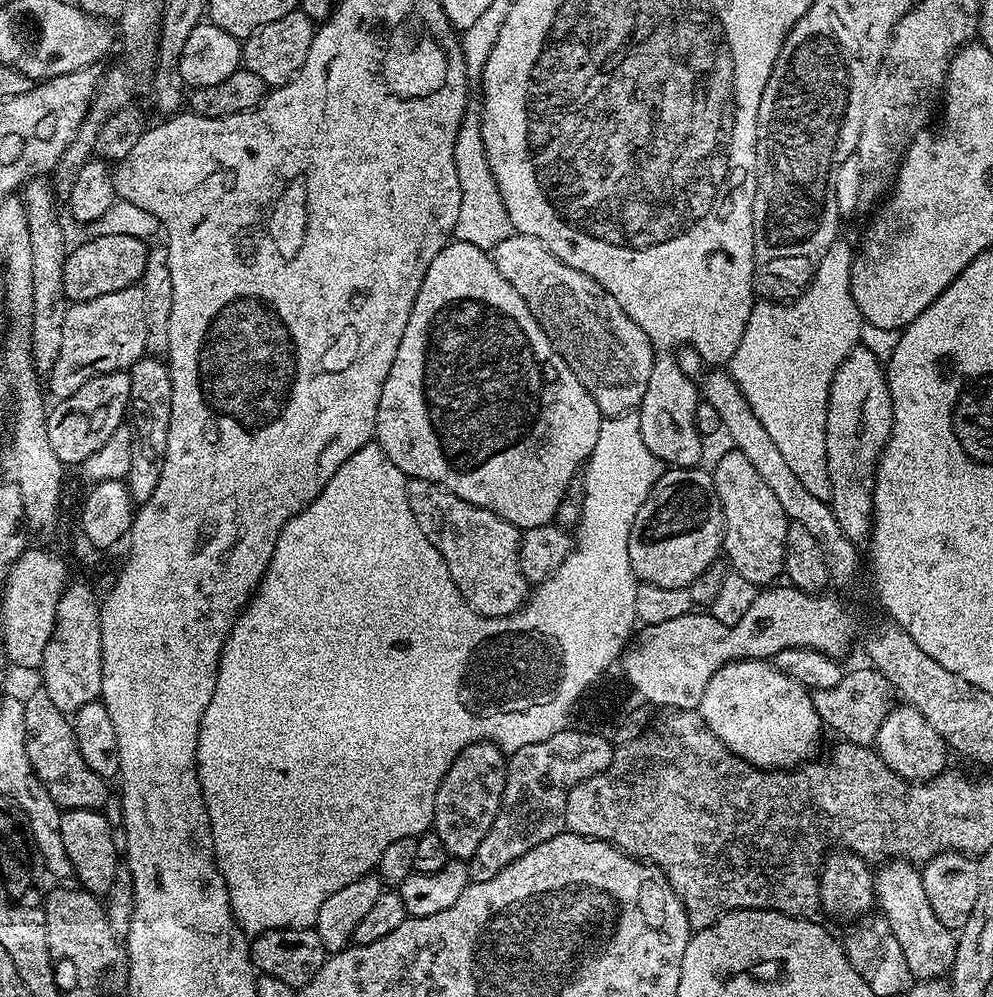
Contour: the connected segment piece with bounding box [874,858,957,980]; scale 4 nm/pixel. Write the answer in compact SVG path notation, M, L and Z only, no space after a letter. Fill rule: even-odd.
M893 858L883 861L874 872L876 898L892 936L898 938L902 954L906 954L906 966L910 966L913 977L916 980L934 980L951 973L957 933L938 922L938 914L934 914L930 898L926 898L926 886L922 886L920 873L921 869L910 860Z

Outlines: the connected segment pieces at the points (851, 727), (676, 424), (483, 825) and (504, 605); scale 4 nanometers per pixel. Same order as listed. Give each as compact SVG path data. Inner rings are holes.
M865 666L845 671L842 682L838 686L830 686L830 690L812 692L814 708L818 710L821 721L828 724L840 735L841 741L849 744L872 746L876 743L878 730L882 730L882 722L892 713L894 707L894 689L890 681L877 668Z
M658 358L654 362L650 382L646 385L646 394L638 409L644 448L657 456L665 466L695 468L701 463L700 455L704 452L705 441L696 429L698 384L692 379L675 359Z
M491 740L474 742L466 746L466 750L458 754L458 758L454 758L450 770L446 770L446 778L442 778L442 786L438 786L432 819L432 828L438 834L438 838L442 838L442 846L446 846L449 857L467 862L471 860L474 850L482 846L482 838L490 834L490 826L494 826L494 818L500 809L507 773L508 756L500 745L492 743Z
M409 479L408 501L422 534L434 542L434 550L442 554L450 570L450 579L475 612L483 616L509 616L524 607L530 585L522 574L521 529L434 482Z

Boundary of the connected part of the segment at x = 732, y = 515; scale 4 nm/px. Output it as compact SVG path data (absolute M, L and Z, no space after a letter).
M729 450L717 462L716 468L711 469L711 473L724 515L722 552L731 571L757 586L768 586L779 581L776 579L781 579L784 571L786 534L790 521L774 496L774 490L770 490L762 474L758 474L754 462L750 462L746 454L735 450Z

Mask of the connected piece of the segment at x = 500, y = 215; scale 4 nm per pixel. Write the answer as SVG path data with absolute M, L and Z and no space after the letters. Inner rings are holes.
M469 99L462 126L458 130L458 138L454 142L454 166L458 170L458 186L462 186L462 207L458 210L458 222L452 231L453 237L462 242L470 242L470 246L478 246L483 250L491 250L498 242L506 242L506 238L514 235L510 222L510 214L506 214L506 202L502 202L502 190L498 190L498 182L494 178L494 170L490 170L490 158L486 158L486 146L482 142L482 114L484 105L479 99Z

